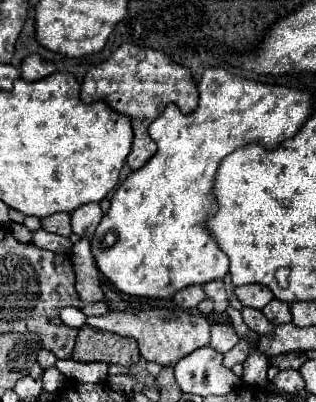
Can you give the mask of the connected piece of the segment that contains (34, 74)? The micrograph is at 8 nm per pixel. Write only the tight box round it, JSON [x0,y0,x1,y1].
[21,54,57,82]

